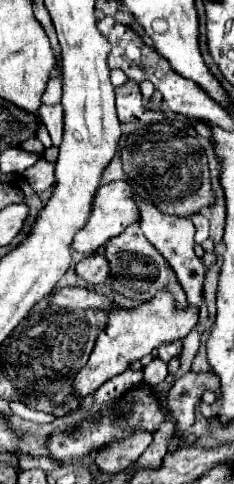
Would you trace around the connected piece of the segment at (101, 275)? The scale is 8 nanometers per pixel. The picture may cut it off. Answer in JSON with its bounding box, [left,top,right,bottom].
[76,254,110,284]

